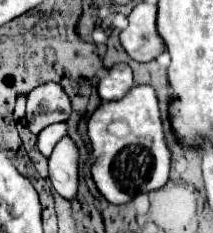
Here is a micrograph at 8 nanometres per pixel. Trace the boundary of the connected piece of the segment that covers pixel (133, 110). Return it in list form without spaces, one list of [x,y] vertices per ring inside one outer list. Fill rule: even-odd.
[[[150,85],[132,87],[120,101],[102,103],[88,119],[88,139],[92,147],[92,179],[100,195],[112,203],[122,205],[132,201],[138,193],[150,193],[166,185],[170,177],[170,149],[164,135],[158,97]],[[112,123],[122,123],[122,137],[110,133]]]

